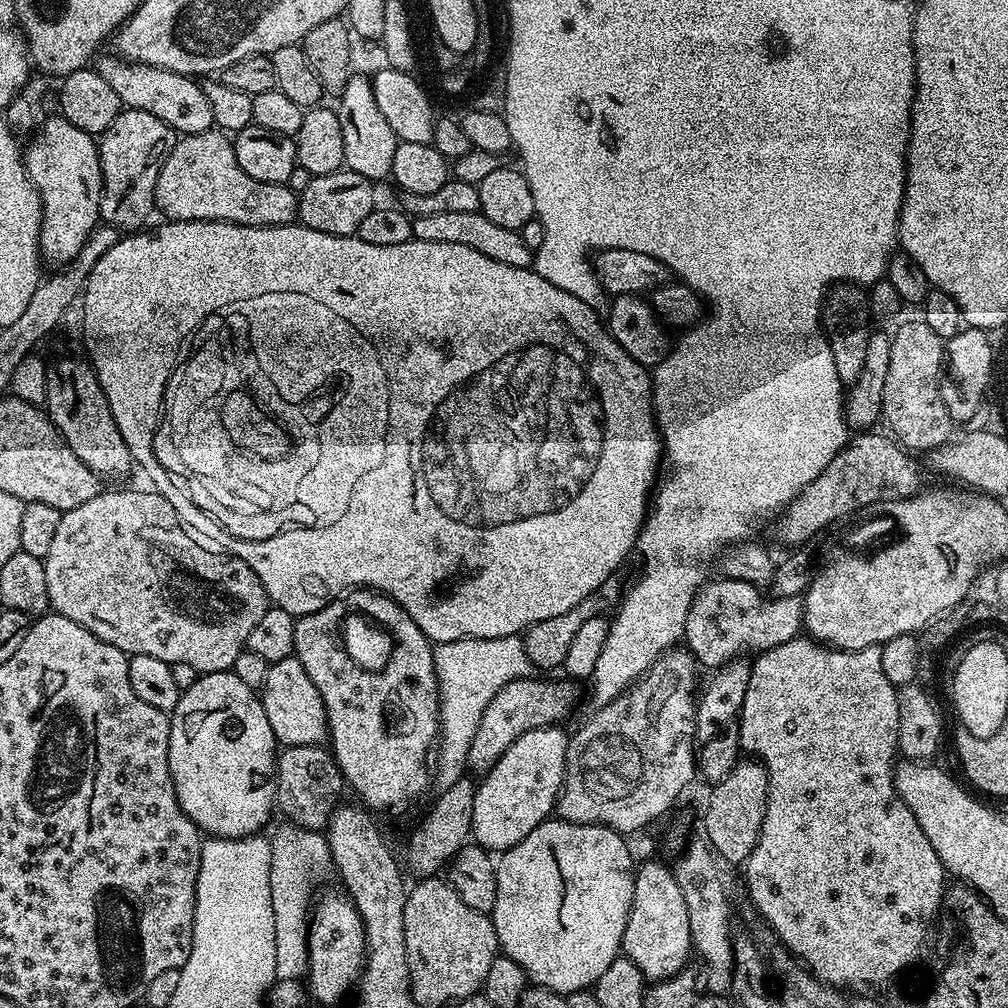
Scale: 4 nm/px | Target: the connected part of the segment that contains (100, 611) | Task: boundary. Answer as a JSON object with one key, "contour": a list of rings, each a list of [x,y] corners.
{"contour":[[[101,490],[82,506],[61,515],[50,554],[42,558],[51,611],[86,626],[90,634],[129,656],[150,654],[171,665],[190,662],[202,674],[229,671],[238,654],[246,651],[254,625],[270,607],[266,590],[246,562],[205,546],[186,531],[166,498],[154,490],[147,491]]]}

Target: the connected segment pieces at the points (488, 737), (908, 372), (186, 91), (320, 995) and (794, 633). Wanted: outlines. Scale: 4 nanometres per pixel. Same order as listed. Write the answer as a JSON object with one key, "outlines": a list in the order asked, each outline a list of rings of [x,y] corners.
{"outlines":[[[[571,678],[564,680],[520,679],[502,686],[498,694],[486,706],[478,724],[478,734],[474,734],[468,751],[467,767],[477,774],[489,772],[522,734],[535,728],[550,728],[559,725],[572,712],[572,707],[580,700],[581,685]]],[[[923,318],[906,321],[891,337],[890,370],[886,370],[886,386],[882,389],[882,420],[888,423],[887,431],[901,448],[912,454],[927,454],[954,436],[940,385],[946,367],[946,344]]],[[[115,54],[102,56],[95,61],[96,72],[102,74],[106,82],[110,82],[114,94],[118,94],[124,108],[146,110],[146,114],[162,118],[162,122],[166,122],[166,126],[170,126],[173,132],[185,136],[202,134],[213,127],[210,100],[206,98],[203,87],[193,77],[158,66],[138,64],[134,60],[125,60]]],[[[343,891],[322,896],[315,901],[308,922],[306,988],[318,1003],[336,1004],[357,987],[366,959],[366,935],[360,911]]],[[[709,579],[704,587],[699,589],[690,606],[690,614],[686,620],[683,643],[689,652],[696,657],[701,665],[709,670],[717,670],[724,664],[745,655],[744,648],[749,648],[752,654],[770,650],[774,646],[782,646],[786,642],[797,639],[804,626],[804,601],[800,596],[767,598],[757,585],[745,580]]]]}

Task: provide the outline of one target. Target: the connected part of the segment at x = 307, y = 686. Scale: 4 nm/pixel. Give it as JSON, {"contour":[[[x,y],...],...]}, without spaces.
{"contour":[[[295,654],[269,664],[262,699],[270,730],[274,730],[281,745],[325,743],[328,725],[324,719],[322,694],[318,694],[318,686],[310,682],[310,674],[306,674],[302,662]]]}

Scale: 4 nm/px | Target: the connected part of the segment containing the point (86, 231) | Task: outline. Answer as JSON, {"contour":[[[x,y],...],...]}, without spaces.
{"contour":[[[53,114],[48,121],[35,129],[34,135],[23,149],[24,169],[28,171],[30,182],[38,190],[40,201],[44,204],[44,217],[40,223],[40,254],[45,261],[61,266],[75,258],[82,250],[91,232],[101,223],[100,191],[104,188],[100,173],[100,149],[93,133],[78,130],[69,120],[59,114]]]}

